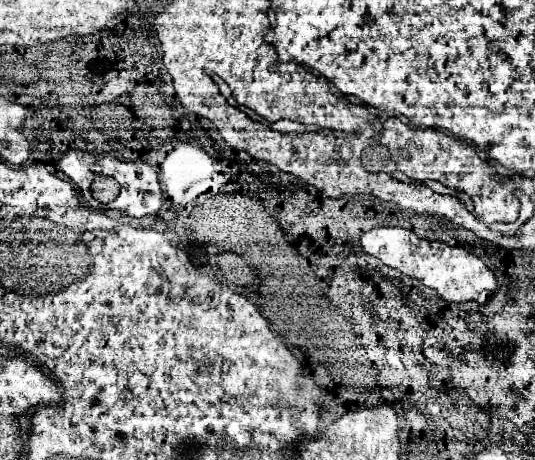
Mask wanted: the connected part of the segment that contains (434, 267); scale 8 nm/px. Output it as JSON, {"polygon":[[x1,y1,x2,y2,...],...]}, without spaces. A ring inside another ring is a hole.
{"polygon":[[396,226,374,228,362,236,360,244,362,244,364,252,372,254,386,266,420,280,428,288,434,288,438,292,438,296,446,302,476,300,482,304,496,290,494,274,486,268,486,264,480,258,466,252,464,248,450,248,444,242,422,240,414,232,396,228]]}

